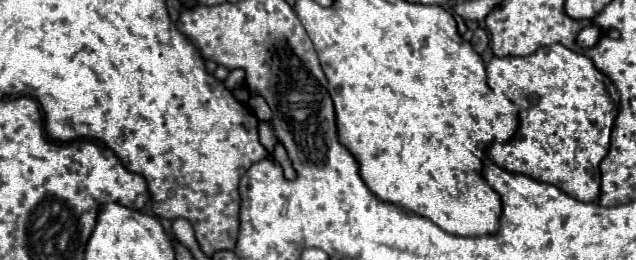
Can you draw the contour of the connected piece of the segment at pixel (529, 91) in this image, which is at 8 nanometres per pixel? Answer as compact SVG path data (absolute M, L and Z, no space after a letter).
M564 45L542 47L528 57L494 57L486 73L490 83L502 89L502 93L518 107L520 127L512 141L500 145L494 143L488 147L486 155L490 161L500 165L510 173L522 173L536 181L556 185L566 195L572 195L578 201L598 201L600 197L600 163L610 149L610 133L614 117L620 107L620 95L614 83L596 69L590 57L576 53Z

